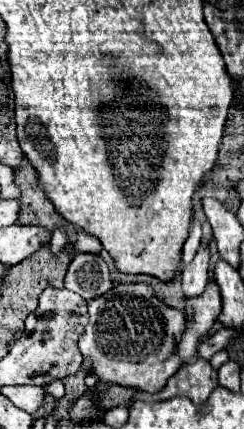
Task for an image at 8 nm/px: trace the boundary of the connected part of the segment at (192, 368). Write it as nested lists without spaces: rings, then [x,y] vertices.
[[[196,359],[194,363],[182,365],[180,371],[168,379],[166,387],[158,395],[148,395],[148,401],[184,395],[190,401],[194,401],[194,405],[202,405],[216,387],[218,387],[216,371],[210,367],[208,361]]]

